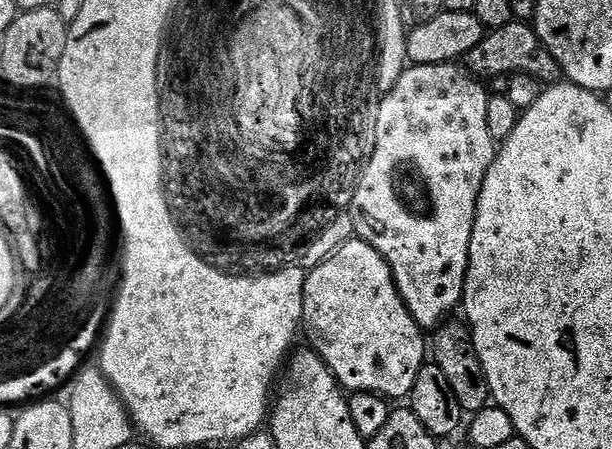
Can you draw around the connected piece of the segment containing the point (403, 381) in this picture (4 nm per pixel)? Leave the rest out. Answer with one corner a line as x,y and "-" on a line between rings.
354,237
346,241
329,259
322,261
318,267
312,268
304,278
303,313
301,314
303,335
309,338
308,346
316,351
320,355
321,360
332,369
333,376
337,378
342,388
349,393
354,391
370,391
376,395
384,395
390,401
396,401
396,399
404,400
409,396
411,389
415,385
415,377
419,373
419,369
424,367
427,362
427,339
426,336
425,339
421,336
424,335
423,329
415,321
415,317
411,317
411,313
395,285
393,274
386,259
374,247
367,245
367,241

